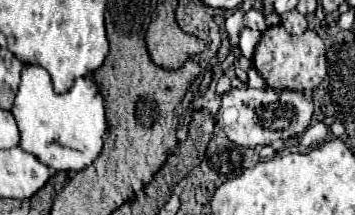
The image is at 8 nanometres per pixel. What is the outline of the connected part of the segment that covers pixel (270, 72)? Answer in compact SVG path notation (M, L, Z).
M282 25L268 27L256 45L254 67L258 69L258 75L266 81L268 87L292 89L292 91L314 89L326 75L324 41L316 31L310 29L302 35L290 35Z

